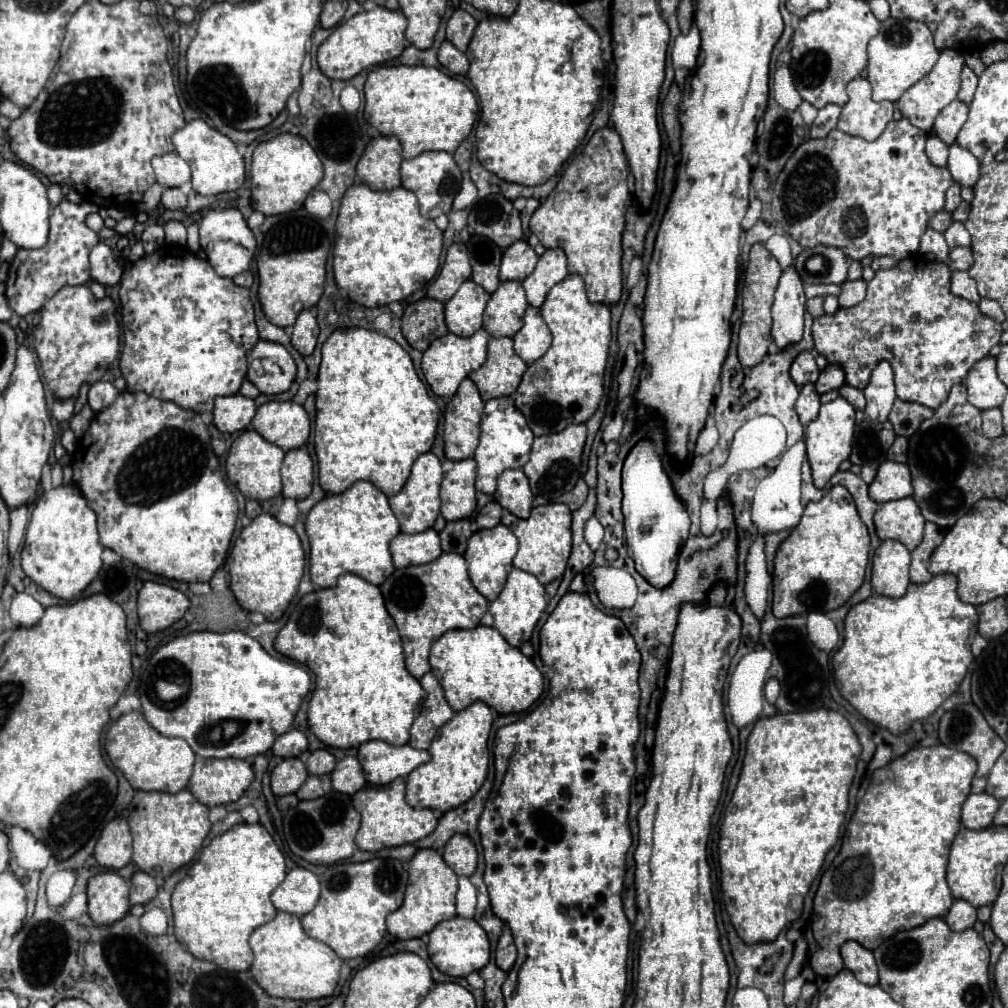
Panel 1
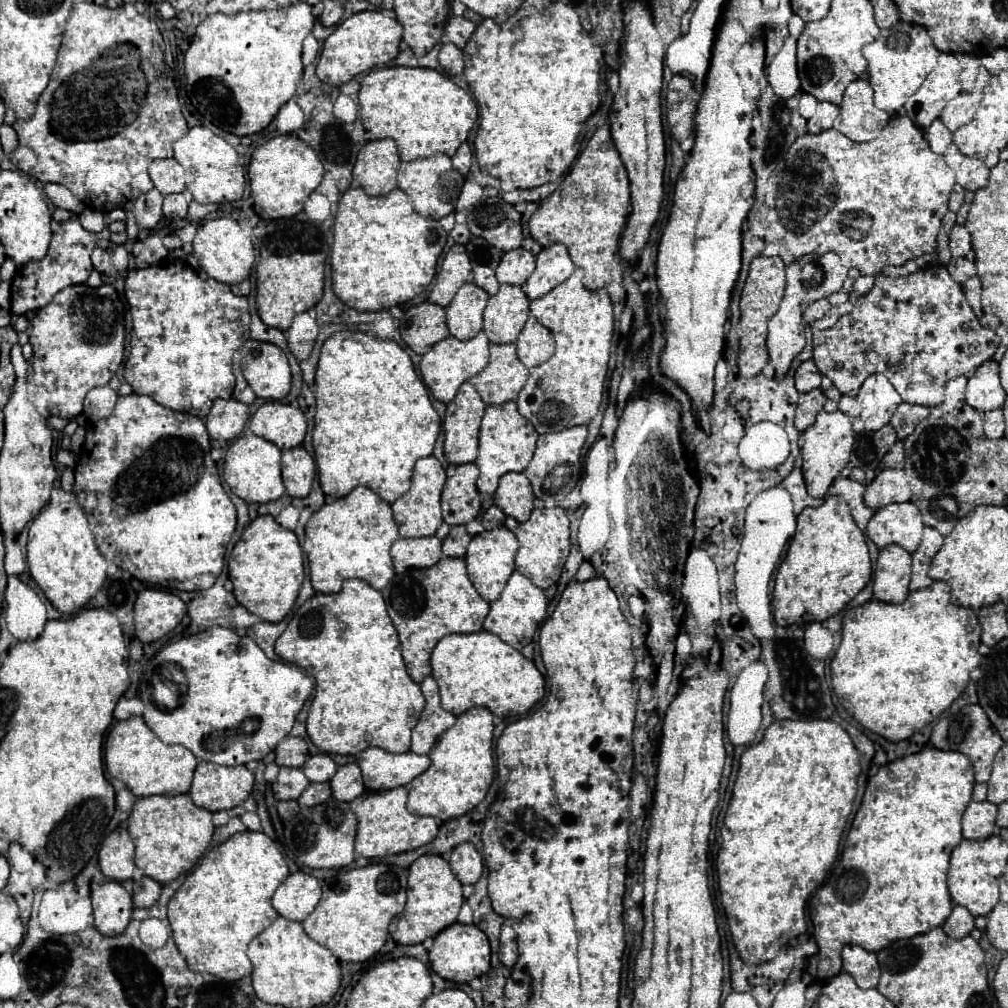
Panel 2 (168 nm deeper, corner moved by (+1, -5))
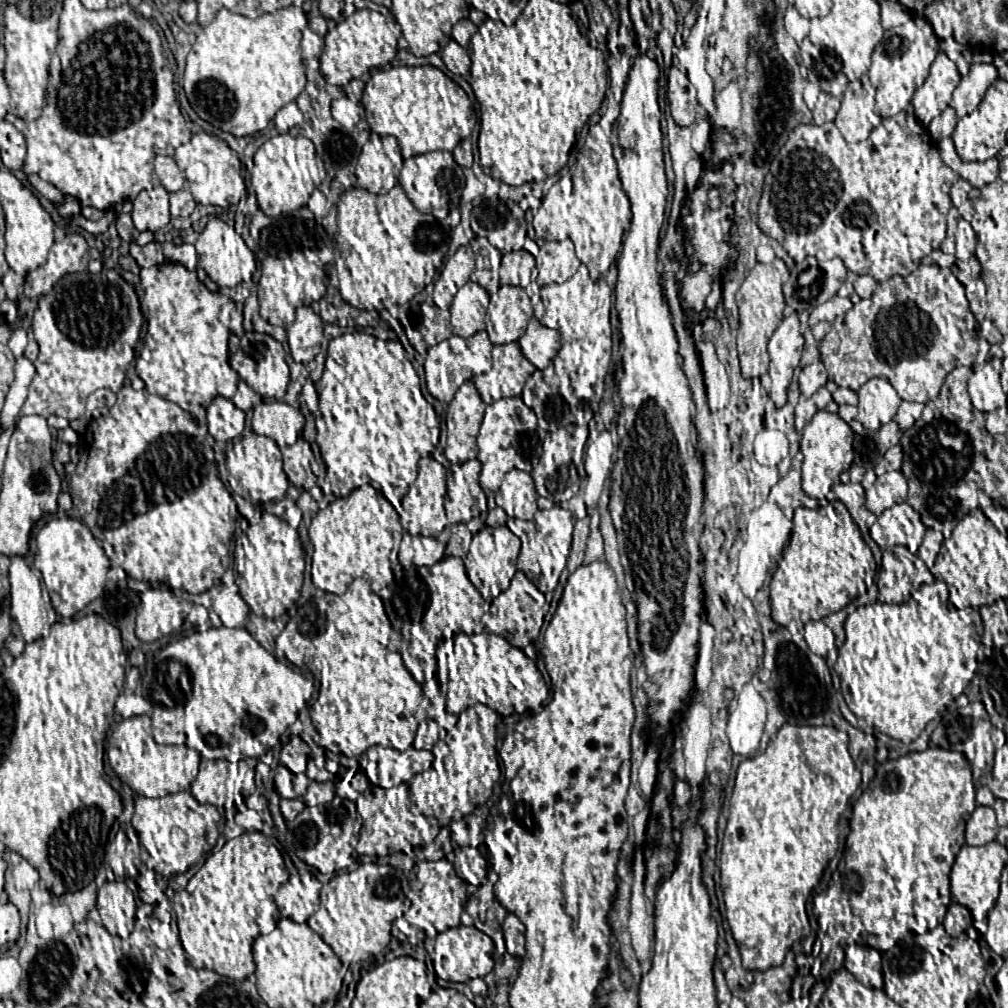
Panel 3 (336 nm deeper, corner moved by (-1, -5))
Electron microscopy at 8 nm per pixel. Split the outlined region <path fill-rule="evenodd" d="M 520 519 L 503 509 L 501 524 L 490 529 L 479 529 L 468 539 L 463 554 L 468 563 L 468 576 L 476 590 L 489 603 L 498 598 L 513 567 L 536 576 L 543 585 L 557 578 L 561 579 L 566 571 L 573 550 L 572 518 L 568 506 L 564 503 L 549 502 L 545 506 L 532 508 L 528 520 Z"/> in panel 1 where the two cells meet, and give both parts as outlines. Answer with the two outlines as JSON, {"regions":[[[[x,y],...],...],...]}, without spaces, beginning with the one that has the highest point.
{"regions":[[[[549,502],[545,506],[532,508],[528,520],[520,519],[503,509],[501,523],[514,533],[519,544],[517,554],[514,556],[513,567],[536,576],[543,585],[557,578],[561,579],[566,571],[571,550],[573,550],[571,510],[564,503]]],[[[502,523],[494,528],[479,529],[477,532],[473,532],[473,535],[468,539],[467,548],[463,554],[466,563],[468,563],[468,576],[476,590],[489,603],[496,600],[504,588],[508,573],[513,569],[518,545],[518,539],[514,533]]]]}

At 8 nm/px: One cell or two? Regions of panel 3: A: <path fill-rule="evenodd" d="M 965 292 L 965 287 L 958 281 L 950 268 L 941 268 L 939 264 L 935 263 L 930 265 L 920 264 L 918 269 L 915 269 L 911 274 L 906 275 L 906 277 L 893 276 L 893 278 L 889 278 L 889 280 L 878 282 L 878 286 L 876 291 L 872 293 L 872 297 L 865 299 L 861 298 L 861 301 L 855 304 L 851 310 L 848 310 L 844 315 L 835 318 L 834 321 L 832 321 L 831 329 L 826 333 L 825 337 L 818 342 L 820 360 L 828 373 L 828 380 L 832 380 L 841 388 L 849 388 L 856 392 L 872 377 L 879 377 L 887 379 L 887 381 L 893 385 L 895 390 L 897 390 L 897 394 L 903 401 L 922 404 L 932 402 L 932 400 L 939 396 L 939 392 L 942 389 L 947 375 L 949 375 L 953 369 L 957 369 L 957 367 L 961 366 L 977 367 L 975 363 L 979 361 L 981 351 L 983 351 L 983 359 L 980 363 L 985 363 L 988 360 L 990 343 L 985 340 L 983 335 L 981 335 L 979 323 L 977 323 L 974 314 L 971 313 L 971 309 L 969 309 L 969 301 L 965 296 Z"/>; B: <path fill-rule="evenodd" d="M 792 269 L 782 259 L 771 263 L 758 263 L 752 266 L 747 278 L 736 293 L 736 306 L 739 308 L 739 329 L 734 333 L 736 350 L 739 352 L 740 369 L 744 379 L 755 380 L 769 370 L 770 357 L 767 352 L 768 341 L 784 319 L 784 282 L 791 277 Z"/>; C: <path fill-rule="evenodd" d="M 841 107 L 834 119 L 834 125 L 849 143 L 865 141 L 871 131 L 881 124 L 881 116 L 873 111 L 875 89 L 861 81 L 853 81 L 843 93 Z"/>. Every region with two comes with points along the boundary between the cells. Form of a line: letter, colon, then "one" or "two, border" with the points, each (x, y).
A: one
B: one
C: one

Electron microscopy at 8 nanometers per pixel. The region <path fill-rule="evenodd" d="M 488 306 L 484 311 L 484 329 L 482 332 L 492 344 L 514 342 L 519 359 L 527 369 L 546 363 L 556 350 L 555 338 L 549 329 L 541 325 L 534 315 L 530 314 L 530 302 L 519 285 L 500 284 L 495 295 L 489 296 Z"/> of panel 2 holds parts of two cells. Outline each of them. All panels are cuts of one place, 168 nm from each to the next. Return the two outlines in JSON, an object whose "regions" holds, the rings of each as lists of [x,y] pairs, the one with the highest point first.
{"regions":[[[[500,284],[498,293],[489,296],[488,302],[482,332],[491,344],[515,342],[530,317],[526,291],[519,285]]],[[[532,314],[514,344],[521,363],[529,370],[546,363],[556,350],[553,334]]]]}

